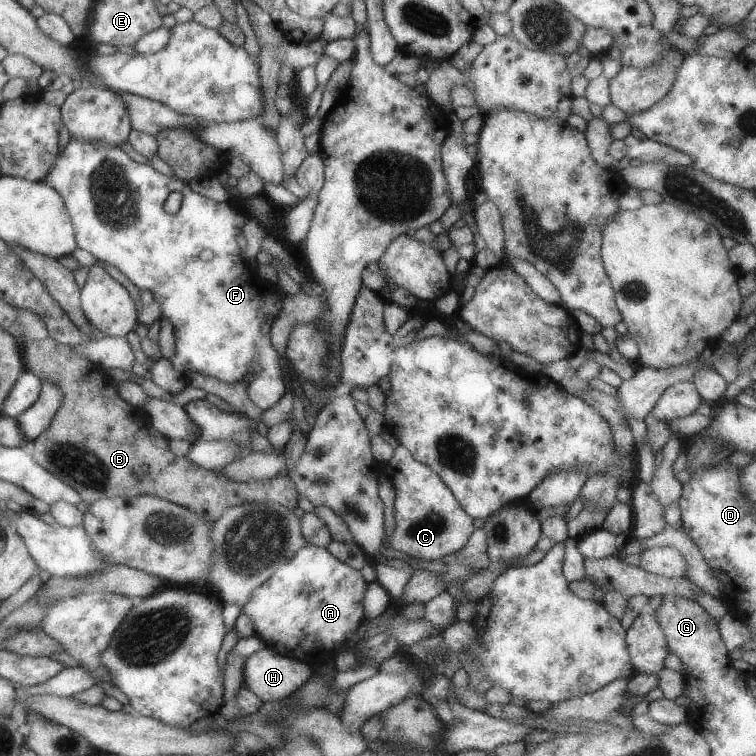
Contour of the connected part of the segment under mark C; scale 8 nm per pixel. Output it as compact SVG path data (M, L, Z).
M403 446L393 450L389 478L395 490L394 529L388 537L389 548L413 559L433 561L458 552L473 532L473 520L461 510L453 494L429 466L417 462Z

